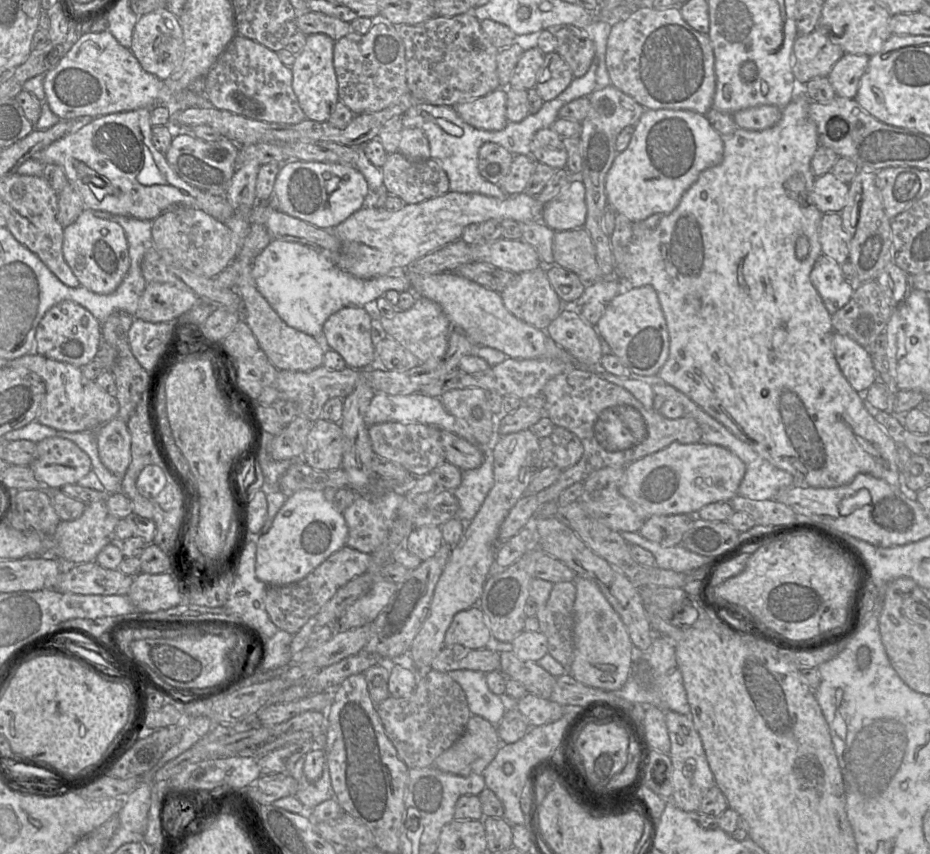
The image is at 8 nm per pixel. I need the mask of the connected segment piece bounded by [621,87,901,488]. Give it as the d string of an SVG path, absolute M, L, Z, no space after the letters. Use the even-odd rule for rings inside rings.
M800 87L793 100L782 108L781 119L773 127L761 131L738 128L734 133L722 136L724 153L721 163L702 171L685 191L678 206L663 215L649 234L632 239L621 263L621 278L633 287L651 285L657 292L670 339L668 359L657 375L686 394L773 465L791 473L795 477L793 485L832 488L850 483L859 473L868 473L891 486L901 487L901 472L897 466L898 445L868 412L864 395L851 386L839 368L834 353L832 315L810 279L811 270L822 254L819 232L823 215L812 200L817 177L811 161L819 147L819 137L817 126L809 115L810 102Z

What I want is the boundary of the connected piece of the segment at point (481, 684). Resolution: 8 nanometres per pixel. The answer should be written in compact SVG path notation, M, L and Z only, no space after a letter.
M461 669L448 674L465 692L472 715L481 716L494 725L499 724L507 710L507 702L489 689L486 682L487 673Z

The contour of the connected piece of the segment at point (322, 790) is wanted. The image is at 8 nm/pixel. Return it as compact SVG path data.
M305 756L295 763L289 774L298 783L296 798L304 805L307 811L310 811L320 803L333 799L335 796L327 763L324 763L321 777L316 782L309 782L303 771L304 761Z

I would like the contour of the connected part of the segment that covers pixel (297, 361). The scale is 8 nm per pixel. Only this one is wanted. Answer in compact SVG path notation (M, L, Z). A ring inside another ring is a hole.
M251 266L245 268L238 277L236 290L242 300L242 319L276 369L306 372L323 364L324 353L330 348L322 333L320 337L313 337L288 326L258 291Z

